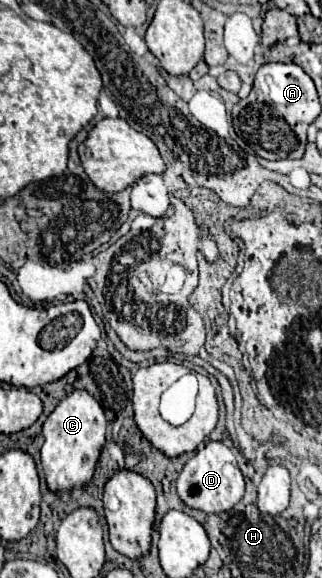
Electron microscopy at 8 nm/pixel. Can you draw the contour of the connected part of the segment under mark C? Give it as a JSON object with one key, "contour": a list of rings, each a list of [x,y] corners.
{"contour":[[[75,390],[57,404],[43,424],[45,442],[41,448],[41,468],[51,492],[71,490],[73,486],[83,486],[91,480],[99,454],[105,446],[105,428],[105,412],[87,390]]]}

